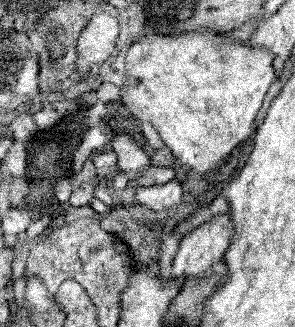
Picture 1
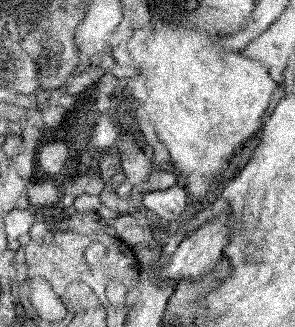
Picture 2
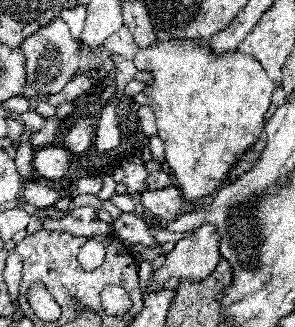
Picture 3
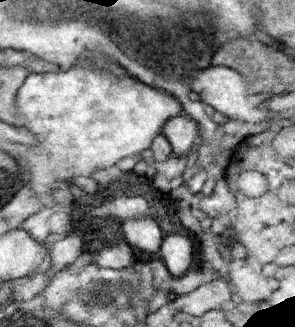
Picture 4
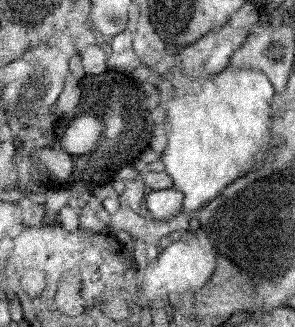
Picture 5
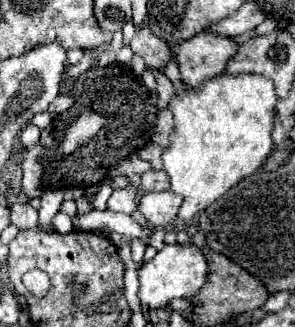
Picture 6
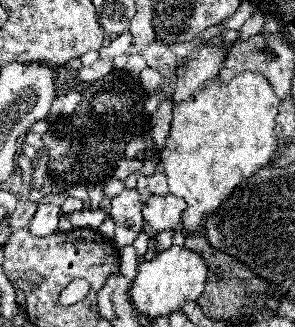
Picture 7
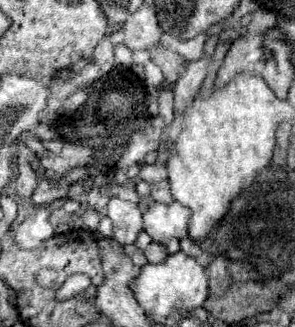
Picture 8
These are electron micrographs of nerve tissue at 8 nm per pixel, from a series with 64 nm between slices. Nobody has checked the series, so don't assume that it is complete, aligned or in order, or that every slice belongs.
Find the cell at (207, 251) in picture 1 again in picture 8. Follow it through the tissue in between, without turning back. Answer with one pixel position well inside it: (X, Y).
(170, 292)

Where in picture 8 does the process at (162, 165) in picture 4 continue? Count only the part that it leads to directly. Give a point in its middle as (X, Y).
(126, 215)

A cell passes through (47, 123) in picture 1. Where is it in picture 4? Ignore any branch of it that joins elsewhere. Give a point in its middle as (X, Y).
(162, 278)

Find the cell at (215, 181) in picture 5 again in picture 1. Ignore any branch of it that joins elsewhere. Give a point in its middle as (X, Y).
(204, 96)

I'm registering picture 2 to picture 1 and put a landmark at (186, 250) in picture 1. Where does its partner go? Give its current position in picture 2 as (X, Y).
(185, 250)

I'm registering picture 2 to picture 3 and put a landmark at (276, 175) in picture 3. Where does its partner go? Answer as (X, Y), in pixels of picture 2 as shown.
(274, 168)

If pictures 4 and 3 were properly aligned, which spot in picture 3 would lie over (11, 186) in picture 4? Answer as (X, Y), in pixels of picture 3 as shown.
(165, 29)

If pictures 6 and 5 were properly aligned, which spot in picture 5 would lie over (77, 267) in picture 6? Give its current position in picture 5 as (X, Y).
(76, 266)

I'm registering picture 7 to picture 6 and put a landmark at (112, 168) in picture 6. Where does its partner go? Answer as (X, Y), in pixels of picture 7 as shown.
(117, 169)

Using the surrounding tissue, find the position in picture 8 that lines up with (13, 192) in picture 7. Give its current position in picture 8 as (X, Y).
(15, 197)

